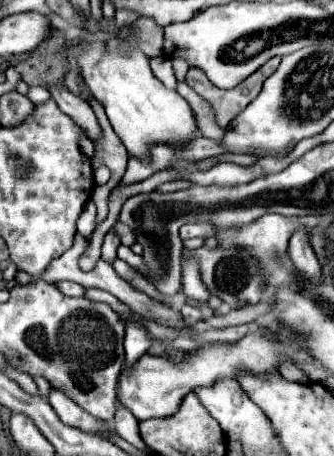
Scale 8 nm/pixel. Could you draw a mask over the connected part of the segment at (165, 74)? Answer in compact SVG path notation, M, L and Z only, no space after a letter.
M161 55L157 59L151 59L151 69L153 69L153 75L167 87L167 89L175 89L175 75L173 75L173 67L171 67L171 59Z

